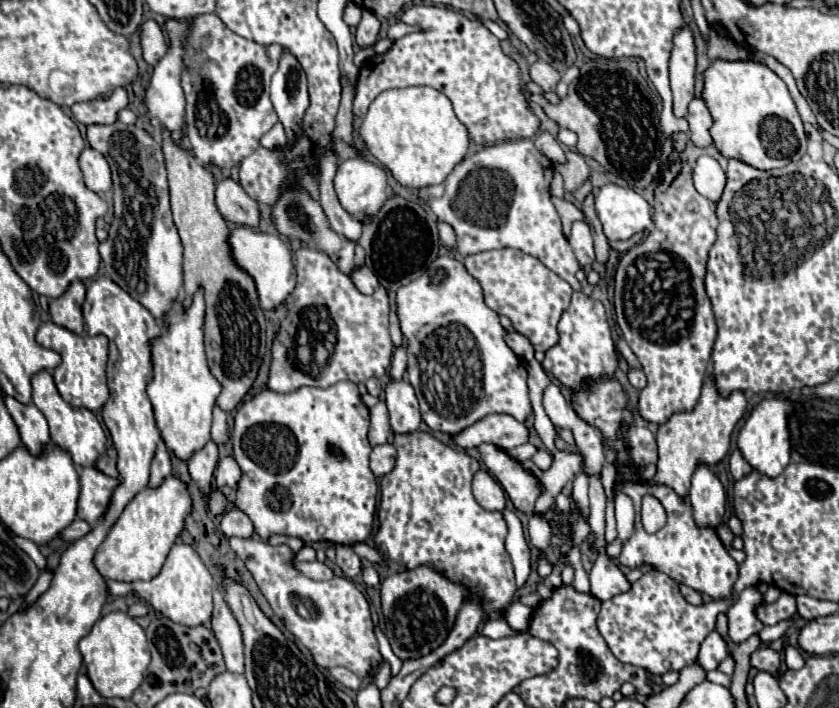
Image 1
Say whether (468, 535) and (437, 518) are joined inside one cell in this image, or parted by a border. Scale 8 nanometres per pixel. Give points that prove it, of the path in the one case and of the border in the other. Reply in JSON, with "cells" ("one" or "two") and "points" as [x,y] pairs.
{"cells":"one","points":[[452,526]]}

